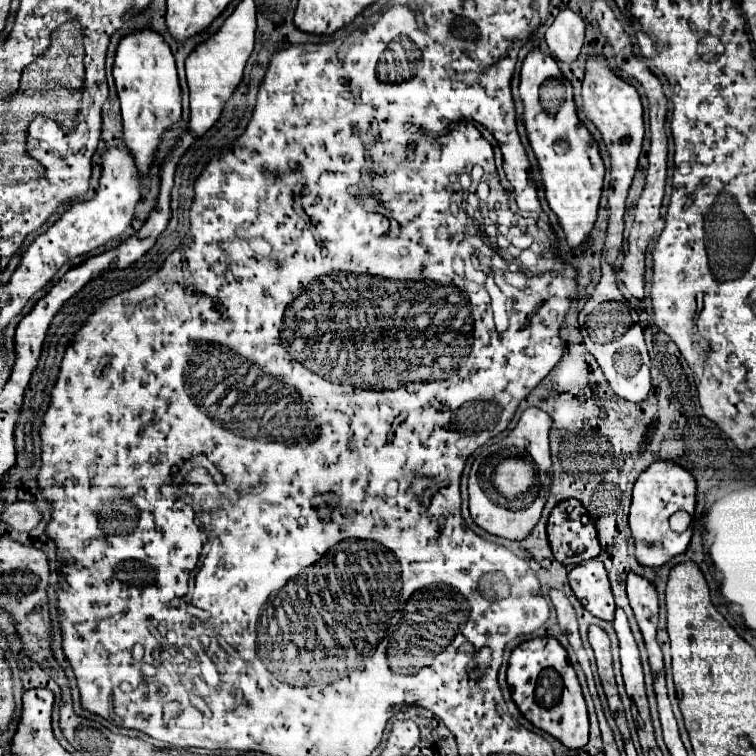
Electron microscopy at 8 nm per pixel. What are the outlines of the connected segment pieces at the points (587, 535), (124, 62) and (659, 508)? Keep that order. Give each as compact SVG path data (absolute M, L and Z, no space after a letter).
M576 499L562 501L548 519L548 539L554 557L562 565L578 565L600 553L596 527Z
M138 29L120 39L112 73L114 73L116 91L118 91L120 105L122 105L124 141L136 159L138 173L146 181L160 137L182 115L180 83L178 83L174 55L170 51L170 45L162 39L162 35L158 35L152 29Z
M654 461L648 469L644 469L634 483L630 507L630 529L636 541L638 563L648 567L660 567L668 559L684 553L690 543L692 531L674 533L668 525L668 519L676 511L694 511L694 509L696 509L696 483L690 471L670 461Z

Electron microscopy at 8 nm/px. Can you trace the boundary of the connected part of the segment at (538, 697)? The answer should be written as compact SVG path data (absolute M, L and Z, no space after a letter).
M540 637L520 643L508 663L508 685L520 713L538 729L556 737L568 749L588 743L588 713L574 667L568 663L566 649L554 637Z

